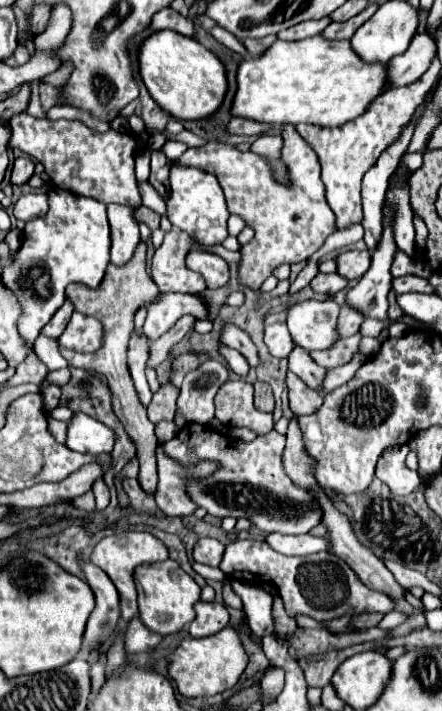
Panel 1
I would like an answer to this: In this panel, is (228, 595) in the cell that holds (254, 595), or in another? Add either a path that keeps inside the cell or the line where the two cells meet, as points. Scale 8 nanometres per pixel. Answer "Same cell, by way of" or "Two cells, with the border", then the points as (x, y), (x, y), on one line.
Two cells, with the border (232, 580), (233, 590), (241, 597), (242, 610)

